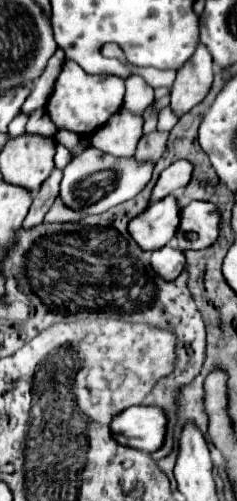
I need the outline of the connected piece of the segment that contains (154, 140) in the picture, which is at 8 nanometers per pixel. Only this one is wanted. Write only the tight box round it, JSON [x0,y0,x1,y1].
[135,132,167,164]

